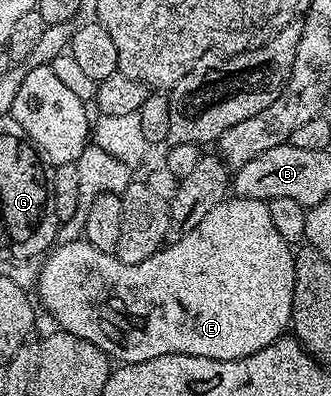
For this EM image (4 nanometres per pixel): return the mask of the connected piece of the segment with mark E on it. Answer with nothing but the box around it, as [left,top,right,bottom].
[35,195,295,365]

